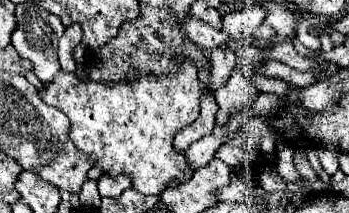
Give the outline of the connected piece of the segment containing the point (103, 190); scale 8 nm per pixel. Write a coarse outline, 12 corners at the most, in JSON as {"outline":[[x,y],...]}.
{"outline":[[107,178],[99,184],[101,196],[115,196],[131,188],[127,178]]}

